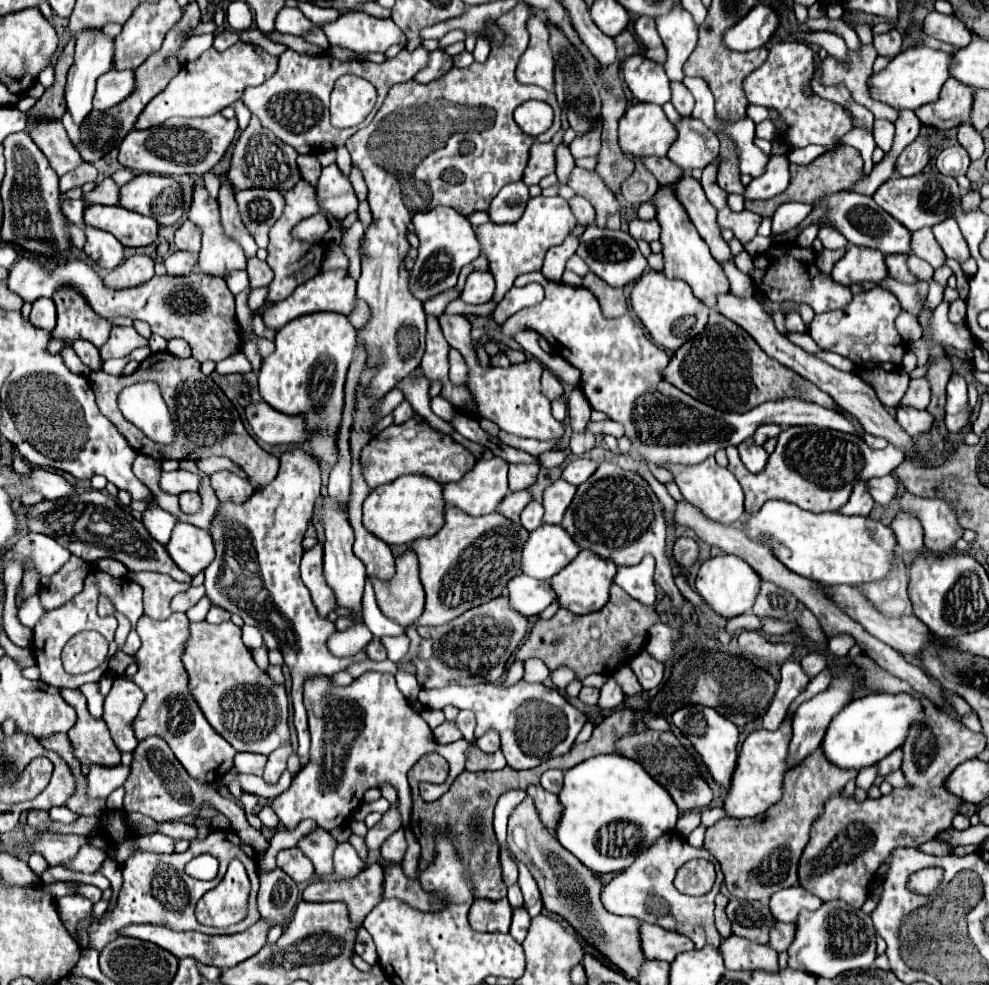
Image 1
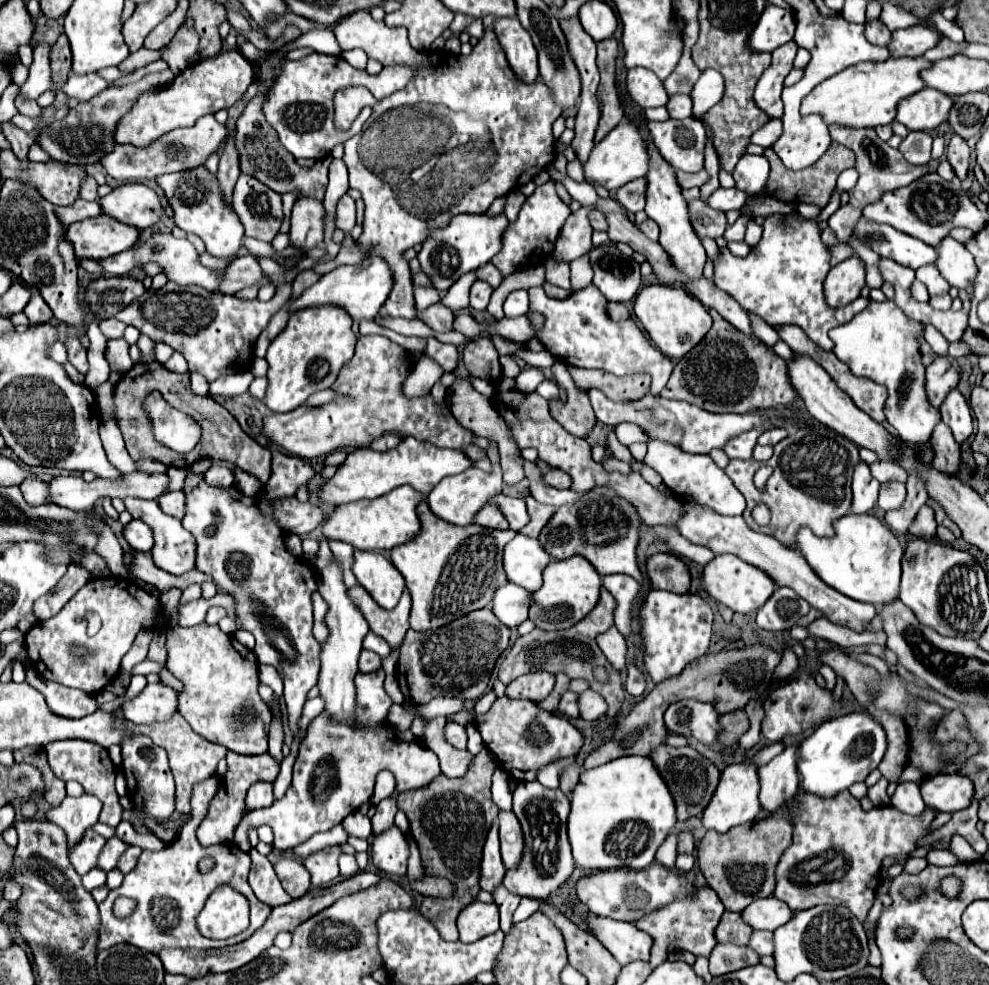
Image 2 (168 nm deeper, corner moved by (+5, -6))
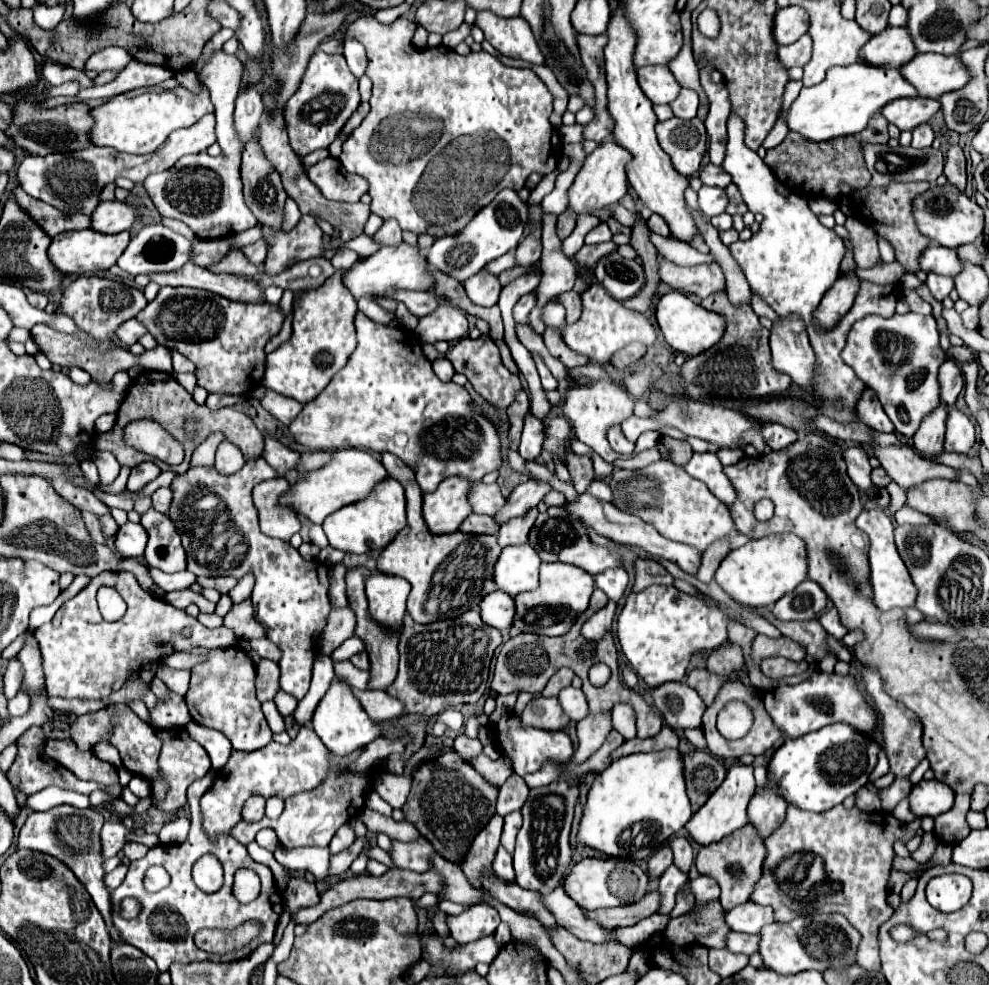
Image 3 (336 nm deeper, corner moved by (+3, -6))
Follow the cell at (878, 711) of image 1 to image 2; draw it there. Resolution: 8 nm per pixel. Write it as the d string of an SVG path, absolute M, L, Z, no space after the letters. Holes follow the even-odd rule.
M853 711L829 719L823 725L819 725L811 735L807 735L801 743L797 763L799 787L821 797L833 797L849 785L865 781L865 777L881 763L885 749L885 729L879 721L873 721L873 717L867 711Z

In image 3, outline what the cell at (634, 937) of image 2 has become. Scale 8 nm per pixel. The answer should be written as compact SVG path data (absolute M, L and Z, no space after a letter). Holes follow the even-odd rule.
M555 887L553 891L543 893L543 905L551 909L551 915L555 917L557 925L567 929L579 939L591 941L591 943L605 943L609 941L607 935L615 929L603 929L595 921L585 919L583 909L563 891L563 887Z

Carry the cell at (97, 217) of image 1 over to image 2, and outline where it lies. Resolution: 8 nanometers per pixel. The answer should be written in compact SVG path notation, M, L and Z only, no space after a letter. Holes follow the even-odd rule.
M103 213L69 225L67 239L73 241L77 259L101 259L131 249L139 241L139 229Z

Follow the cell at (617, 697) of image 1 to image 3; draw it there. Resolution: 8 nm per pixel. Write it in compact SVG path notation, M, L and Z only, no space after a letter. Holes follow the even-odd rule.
M565 687L559 693L559 705L563 707L563 713L567 713L569 719L573 719L573 721L579 721L589 713L587 699L585 699L583 691L575 689L575 687Z

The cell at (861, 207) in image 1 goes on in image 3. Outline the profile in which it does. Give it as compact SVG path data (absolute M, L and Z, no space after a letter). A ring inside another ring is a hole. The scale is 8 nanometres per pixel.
M941 245L927 247L925 253L919 257L919 265L927 273L937 273L937 275L947 275L947 277L955 277L959 269L963 269L957 251L941 247Z

